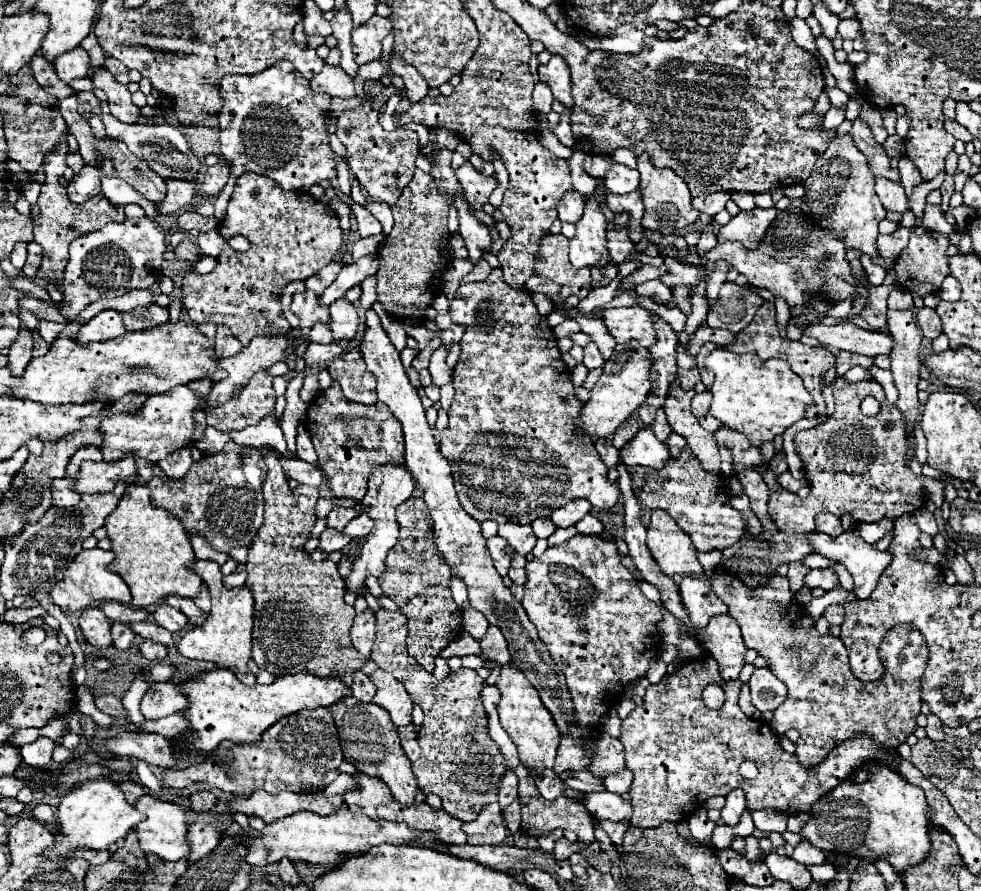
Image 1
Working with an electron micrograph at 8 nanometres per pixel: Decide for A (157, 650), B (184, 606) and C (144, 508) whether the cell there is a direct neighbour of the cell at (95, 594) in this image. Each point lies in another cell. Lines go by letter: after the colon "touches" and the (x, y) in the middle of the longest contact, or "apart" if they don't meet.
A: apart
B: apart
C: touches (120, 575)

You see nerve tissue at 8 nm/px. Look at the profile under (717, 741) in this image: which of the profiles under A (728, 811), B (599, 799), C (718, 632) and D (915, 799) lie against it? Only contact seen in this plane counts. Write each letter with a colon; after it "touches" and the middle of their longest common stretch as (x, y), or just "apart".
A: touches (744, 794)
B: touches (632, 810)
C: touches (719, 669)
D: touches (829, 791)

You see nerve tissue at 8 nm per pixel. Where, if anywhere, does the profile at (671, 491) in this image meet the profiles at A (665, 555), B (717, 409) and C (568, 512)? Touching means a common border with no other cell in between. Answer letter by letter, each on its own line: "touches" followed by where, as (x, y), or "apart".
A: touches (676, 523)
B: apart
C: apart

